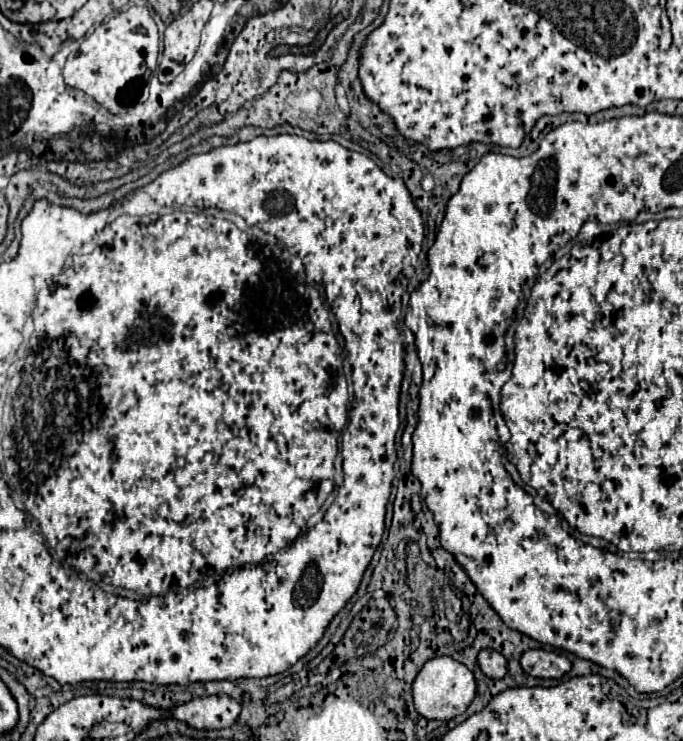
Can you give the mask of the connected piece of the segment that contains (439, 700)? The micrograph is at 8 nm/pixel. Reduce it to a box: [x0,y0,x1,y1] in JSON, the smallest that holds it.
[412,656,476,722]

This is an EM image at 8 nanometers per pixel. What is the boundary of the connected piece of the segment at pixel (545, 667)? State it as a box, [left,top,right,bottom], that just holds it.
[520,650,572,678]

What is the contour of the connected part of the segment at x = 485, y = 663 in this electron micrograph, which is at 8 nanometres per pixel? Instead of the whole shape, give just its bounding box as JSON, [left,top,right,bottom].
[478,650,508,680]

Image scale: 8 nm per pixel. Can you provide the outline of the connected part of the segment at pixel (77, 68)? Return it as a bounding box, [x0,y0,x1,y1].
[64,6,158,114]

